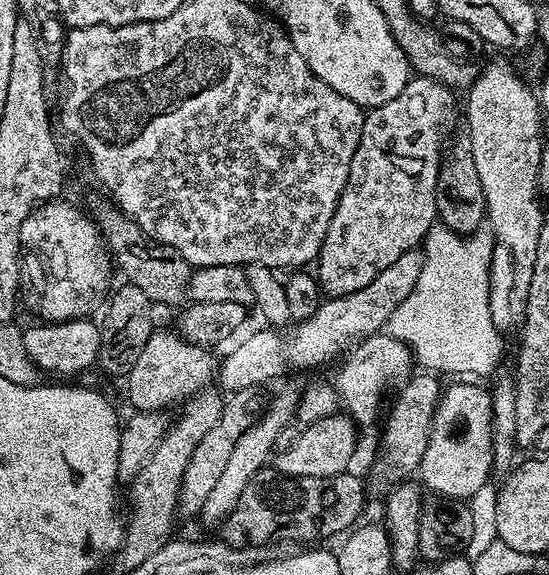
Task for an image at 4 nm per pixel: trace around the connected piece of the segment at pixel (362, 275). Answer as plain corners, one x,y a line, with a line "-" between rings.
413,76
395,100
387,100
387,104
372,107
365,114
345,191
339,196
331,224
327,224
321,253
315,259
315,277
326,297
338,298
367,288
367,284
371,284
383,268
391,268
403,252
416,250
424,243
437,218
437,177
443,153
441,125
453,118
453,109
457,106
453,98
456,98
454,91
441,82

